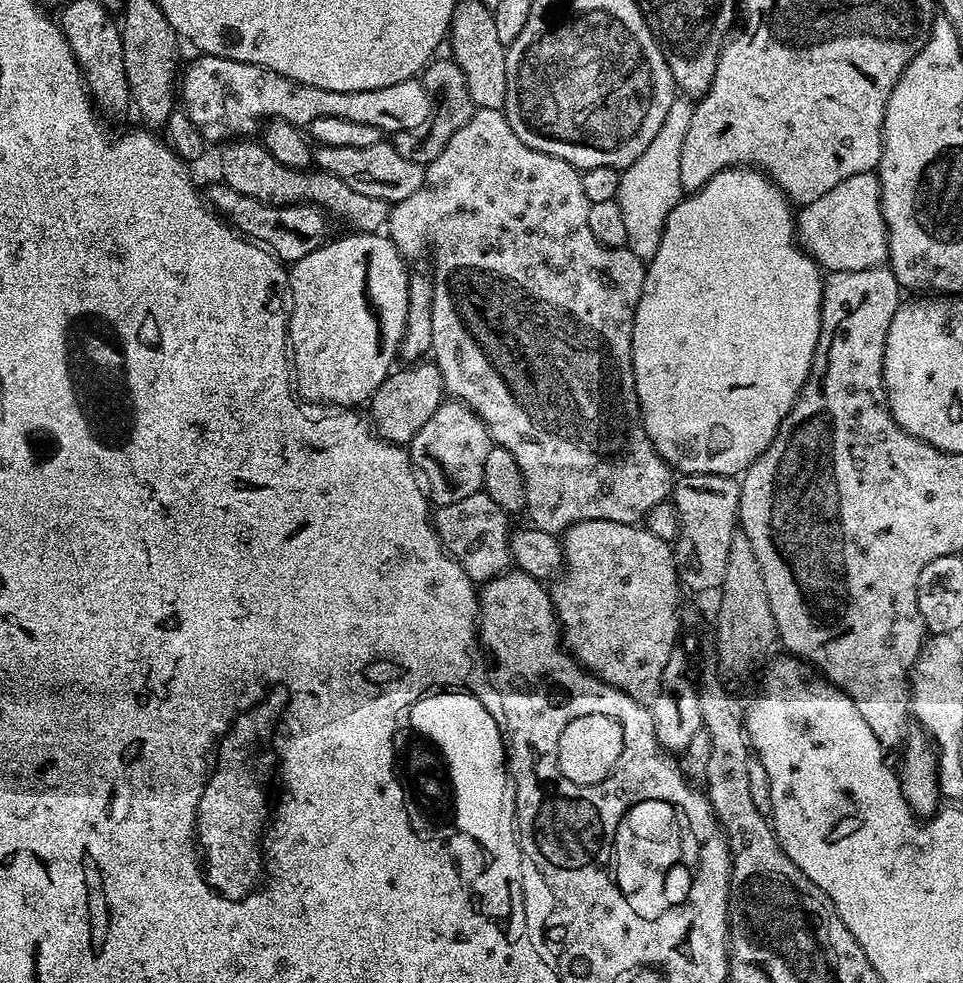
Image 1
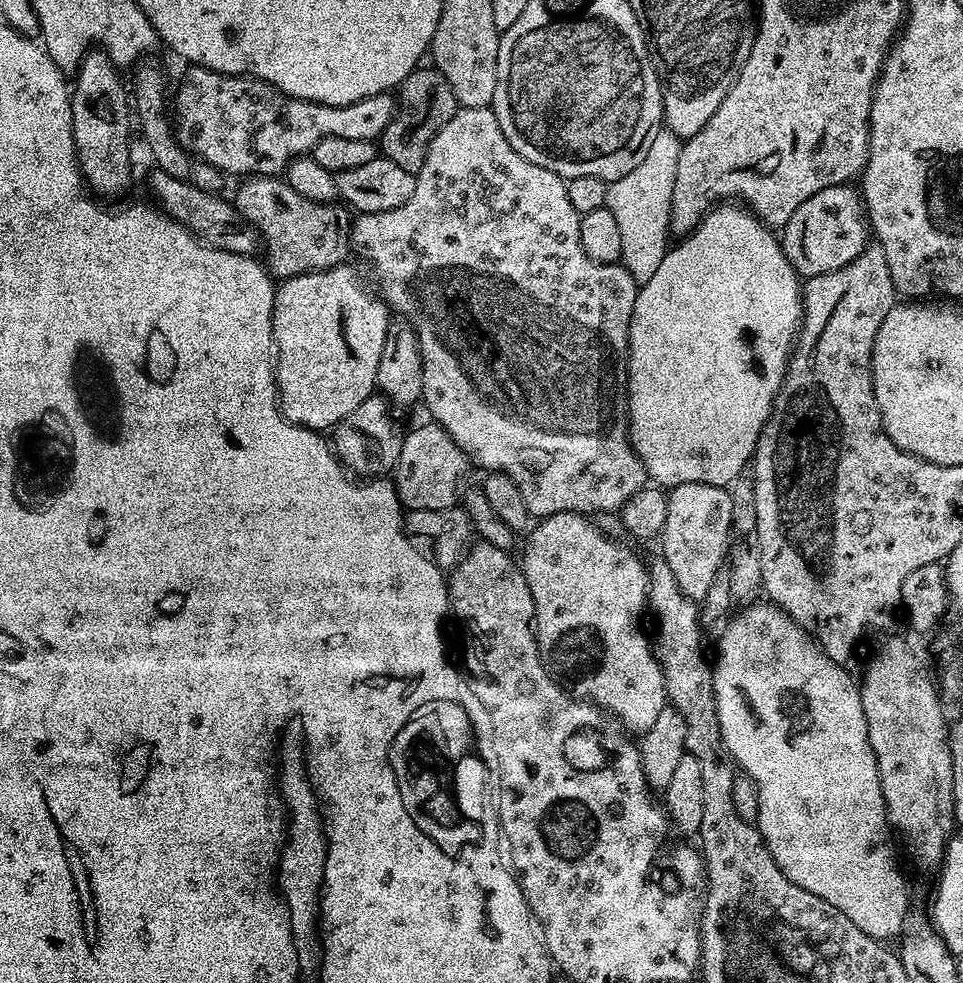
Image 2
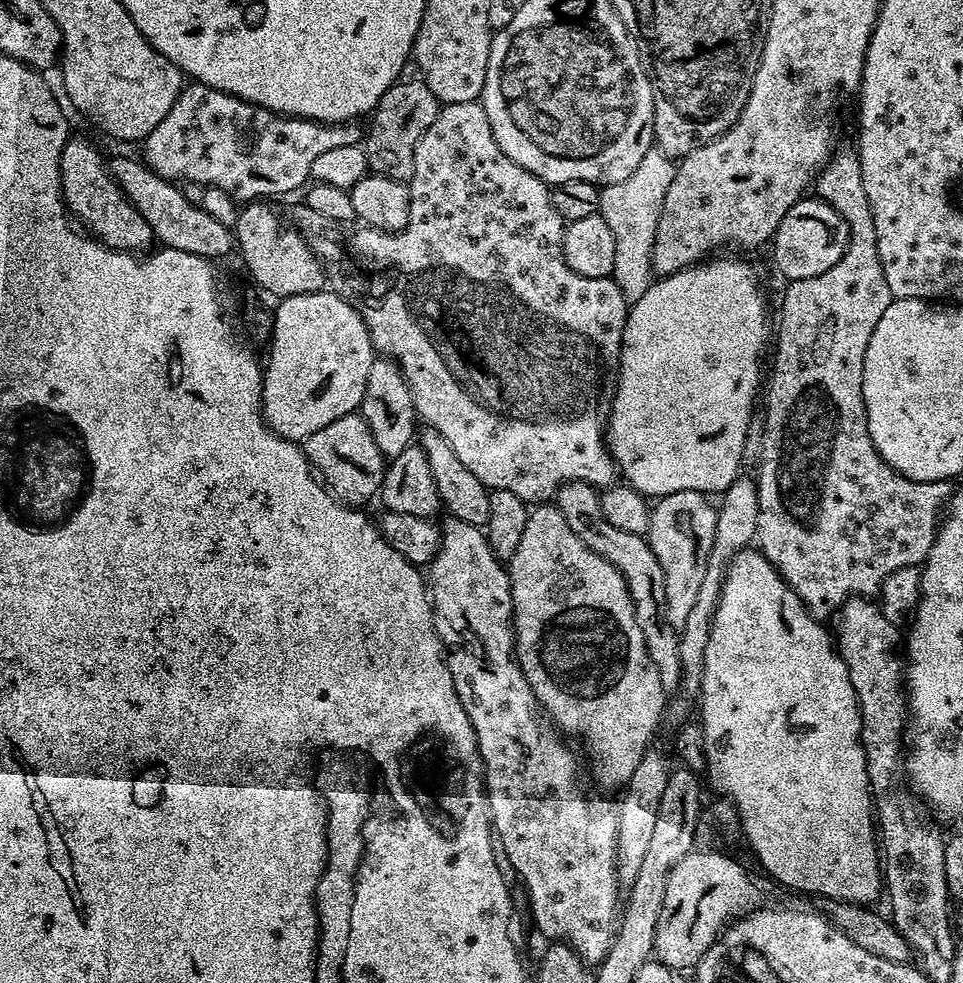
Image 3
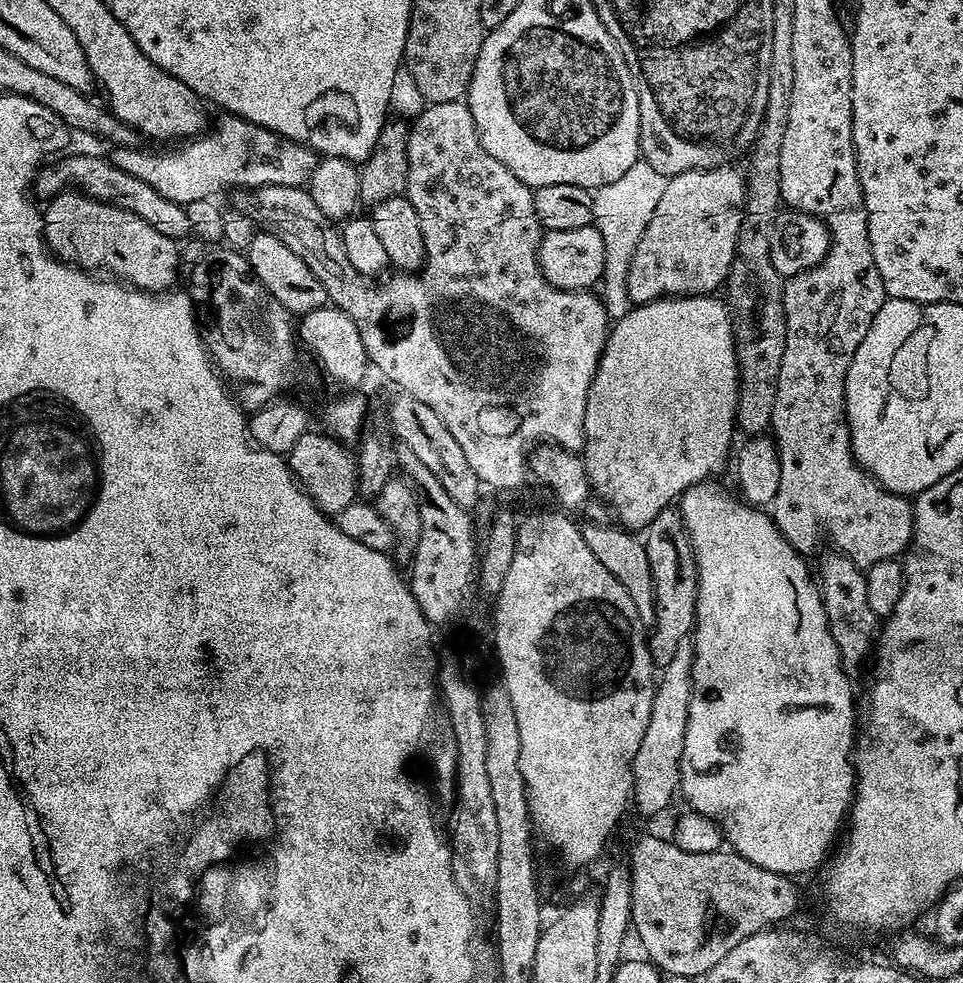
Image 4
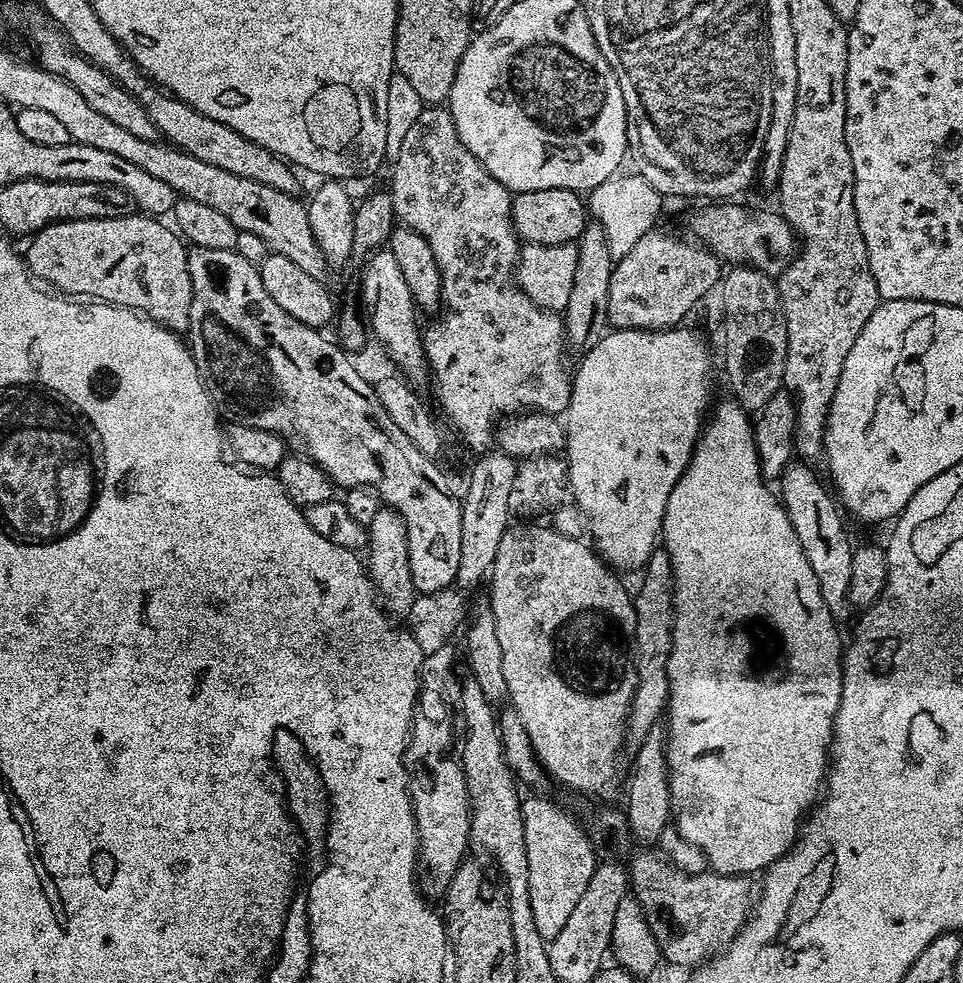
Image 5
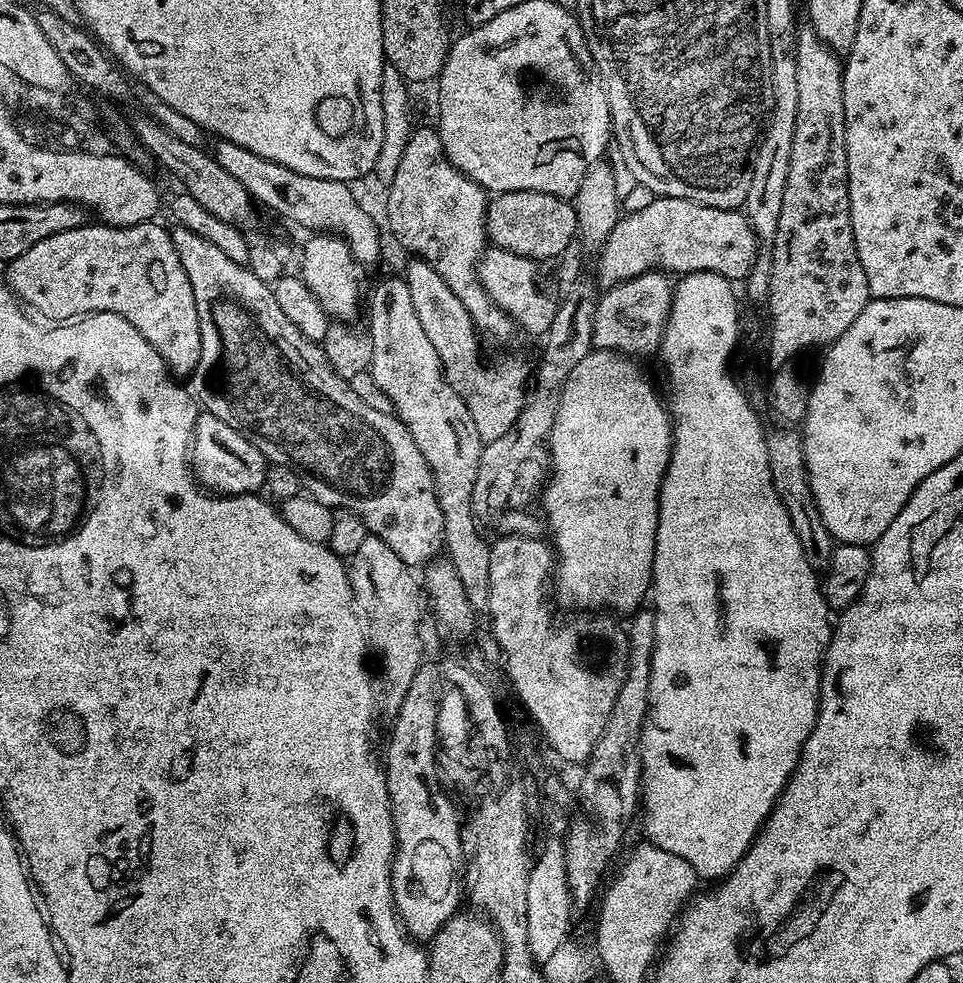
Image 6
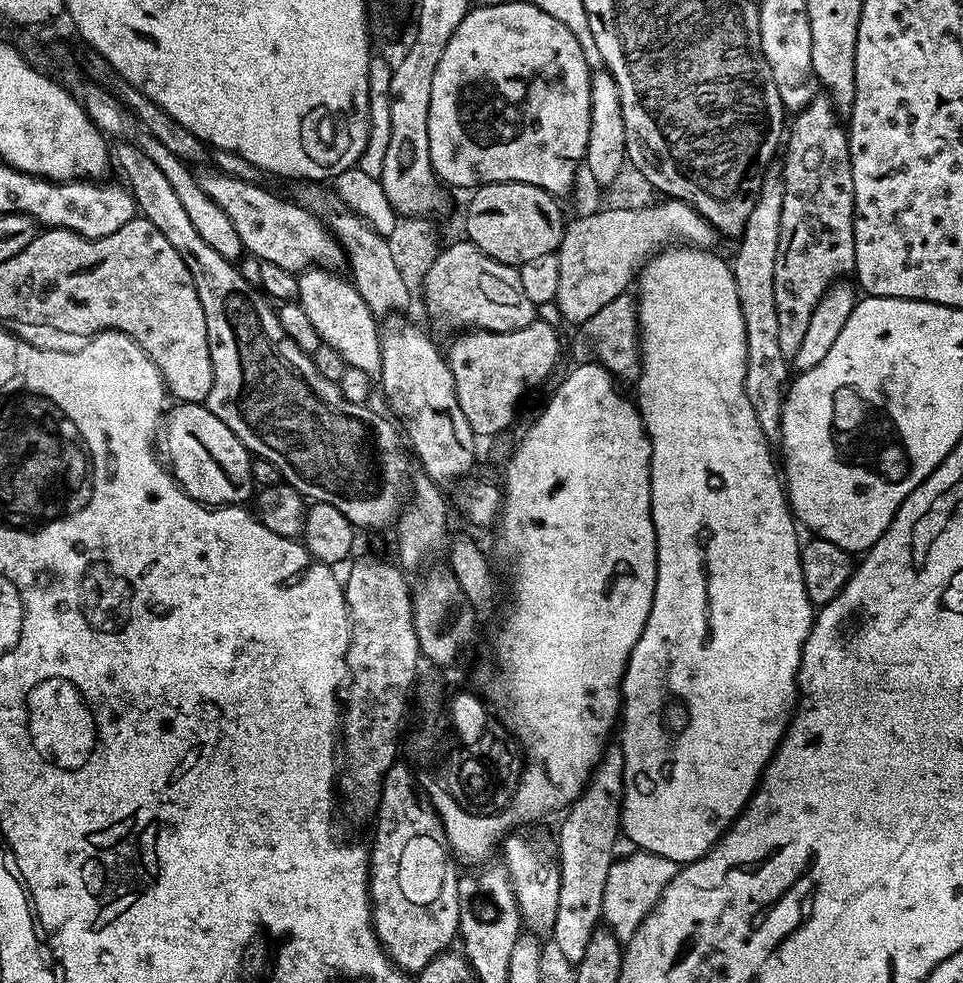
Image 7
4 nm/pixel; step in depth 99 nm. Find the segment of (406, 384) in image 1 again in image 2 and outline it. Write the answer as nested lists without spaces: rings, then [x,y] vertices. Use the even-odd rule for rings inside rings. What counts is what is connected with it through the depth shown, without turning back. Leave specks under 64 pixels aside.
[[[370,395],[362,406],[355,408],[354,414],[346,414],[346,418],[339,420],[331,433],[330,440],[341,464],[357,478],[384,478],[395,469],[404,438],[402,428],[392,424],[388,417],[388,408],[389,401],[383,395]]]

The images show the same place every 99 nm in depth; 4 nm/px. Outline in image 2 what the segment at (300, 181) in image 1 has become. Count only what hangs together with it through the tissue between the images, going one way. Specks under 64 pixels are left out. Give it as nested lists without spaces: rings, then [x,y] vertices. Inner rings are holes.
[[[246,176],[237,184],[240,185],[234,195],[236,208],[259,232],[262,248],[268,251],[266,267],[277,281],[345,263],[344,255],[350,252],[350,236],[346,231],[350,216],[343,207],[304,198],[280,176]]]

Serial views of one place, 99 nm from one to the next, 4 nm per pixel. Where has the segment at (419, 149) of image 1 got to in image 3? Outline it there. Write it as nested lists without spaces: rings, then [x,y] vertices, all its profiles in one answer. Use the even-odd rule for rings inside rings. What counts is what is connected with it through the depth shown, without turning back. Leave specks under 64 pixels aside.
[[[400,80],[379,99],[367,125],[364,149],[369,171],[375,175],[409,183],[414,172],[414,147],[430,128],[440,109],[440,103],[422,80]]]

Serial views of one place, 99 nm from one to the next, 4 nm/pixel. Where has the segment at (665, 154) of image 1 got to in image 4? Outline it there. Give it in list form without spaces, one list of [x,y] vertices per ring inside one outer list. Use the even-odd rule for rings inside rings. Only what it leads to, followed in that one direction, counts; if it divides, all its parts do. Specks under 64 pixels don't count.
[[[641,158],[634,166],[630,166],[630,170],[626,170],[626,174],[622,174],[622,178],[592,192],[592,224],[598,234],[602,234],[604,247],[604,269],[600,275],[598,295],[604,301],[609,321],[626,318],[628,309],[633,307],[628,296],[630,262],[634,258],[638,238],[642,238],[642,230],[646,230],[646,222],[650,222],[662,194],[666,194],[668,181],[669,177],[654,170],[654,166]]]

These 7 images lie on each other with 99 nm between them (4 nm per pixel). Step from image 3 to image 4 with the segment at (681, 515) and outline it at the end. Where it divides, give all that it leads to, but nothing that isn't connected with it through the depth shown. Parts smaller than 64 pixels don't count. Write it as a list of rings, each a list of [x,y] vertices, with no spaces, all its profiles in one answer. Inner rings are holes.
[[[675,507],[661,510],[652,519],[643,537],[646,558],[650,562],[650,574],[654,582],[656,599],[656,617],[650,625],[648,649],[653,665],[662,666],[674,658],[678,651],[678,642],[682,642],[693,631],[696,622],[696,591],[698,590],[698,570],[696,553],[684,531],[684,521]]]

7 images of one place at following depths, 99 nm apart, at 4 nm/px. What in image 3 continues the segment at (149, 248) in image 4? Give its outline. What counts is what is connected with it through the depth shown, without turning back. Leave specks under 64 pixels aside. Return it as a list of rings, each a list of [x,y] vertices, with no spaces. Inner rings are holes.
[[[69,135],[64,144],[60,155],[60,190],[69,213],[77,221],[80,219],[85,224],[83,227],[108,248],[139,253],[147,249],[144,247],[148,243],[153,243],[154,237],[150,226],[146,226],[146,218],[138,214],[126,193],[114,182],[112,173],[106,167],[106,156],[84,136]]]

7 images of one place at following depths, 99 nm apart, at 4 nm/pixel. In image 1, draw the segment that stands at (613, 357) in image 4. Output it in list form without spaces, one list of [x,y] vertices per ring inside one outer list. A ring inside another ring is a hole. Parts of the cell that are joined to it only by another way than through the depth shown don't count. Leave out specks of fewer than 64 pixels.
[[[747,166],[726,168],[714,174],[714,178],[710,178],[710,182],[703,184],[698,191],[681,198],[674,210],[670,210],[670,218],[666,218],[658,254],[654,254],[654,258],[647,261],[642,298],[638,298],[638,310],[634,314],[632,369],[646,434],[654,450],[658,450],[662,459],[677,473],[686,476],[722,474],[739,477],[747,472],[749,466],[764,453],[766,446],[774,442],[778,426],[782,426],[786,414],[791,410],[810,374],[812,355],[820,333],[820,303],[824,293],[824,281],[820,265],[799,243],[794,242],[795,230],[794,208],[788,197],[763,172]]]

